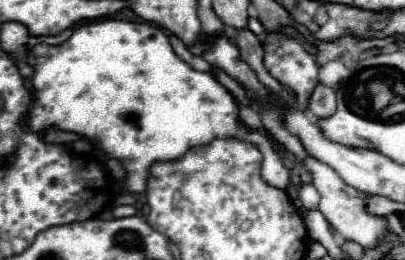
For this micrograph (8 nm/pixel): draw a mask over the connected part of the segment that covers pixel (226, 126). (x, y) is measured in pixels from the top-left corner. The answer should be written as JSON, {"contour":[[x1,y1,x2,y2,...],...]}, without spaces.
{"contour":[[114,19,80,25,62,45,36,45,30,65,34,69,32,83,36,95,36,103,28,117,30,129,42,131,48,127,58,127,92,139,100,149,106,151,108,157,122,161,128,171,126,185,134,193,144,193,148,189,152,165,160,161,178,161,188,149,208,145,208,141,214,141,216,137,240,137,240,141,252,141,264,157,264,181,276,189,288,191,290,171,282,165,282,159,276,155,270,139,246,125,232,93,226,91,212,73,194,71,190,65,178,59,170,47,168,35,156,27]]}

